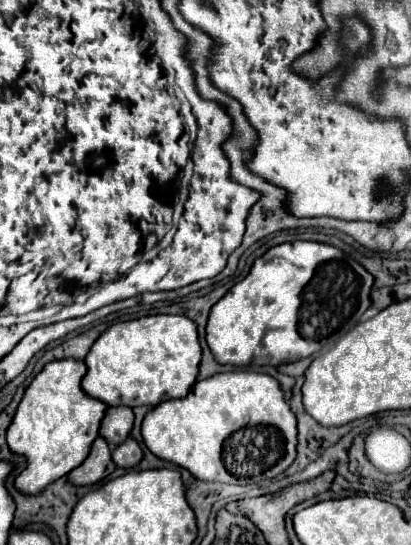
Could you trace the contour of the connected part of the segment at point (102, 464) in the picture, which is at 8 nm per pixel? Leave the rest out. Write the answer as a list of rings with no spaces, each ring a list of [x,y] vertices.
[[[98,437],[92,443],[88,459],[80,467],[70,471],[68,479],[74,485],[94,485],[94,483],[102,481],[104,477],[108,477],[114,469],[116,469],[116,465],[110,457],[110,447],[102,437]]]

